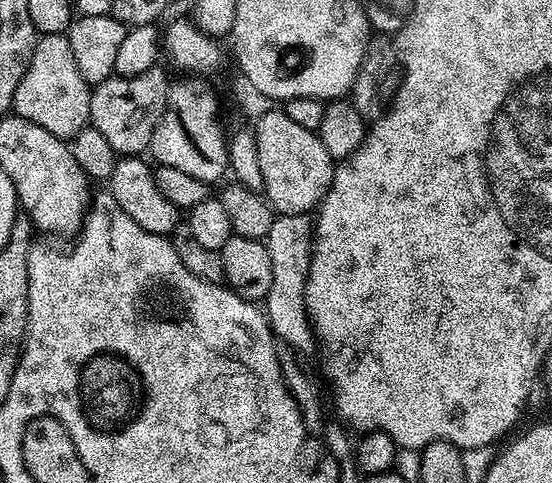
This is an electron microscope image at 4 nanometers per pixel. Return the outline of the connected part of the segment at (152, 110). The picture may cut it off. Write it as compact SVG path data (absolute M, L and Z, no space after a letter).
M162 66L144 70L132 78L109 76L104 82L93 85L90 94L90 124L104 138L108 138L112 150L123 156L142 156L149 149L154 128L166 109L166 99L170 96L171 77L166 77Z

